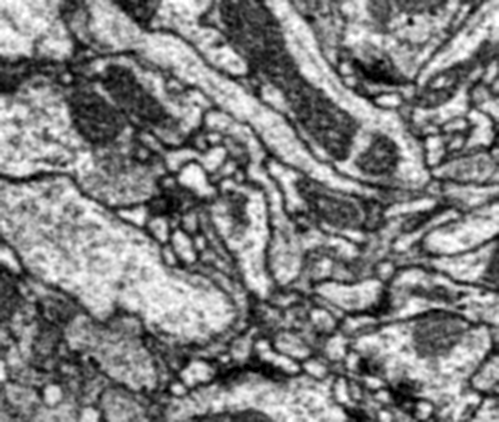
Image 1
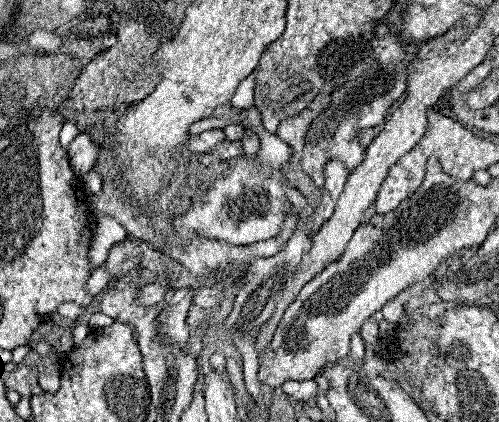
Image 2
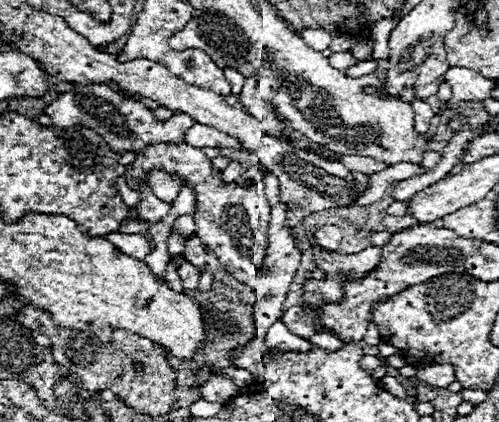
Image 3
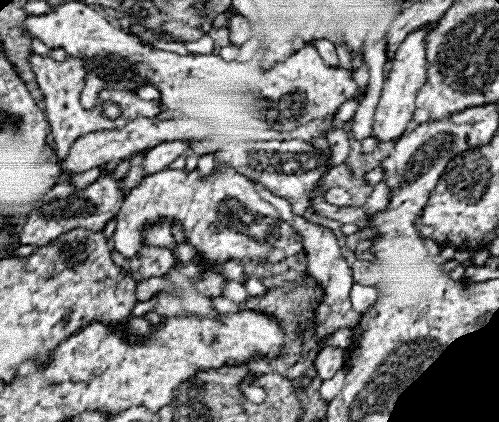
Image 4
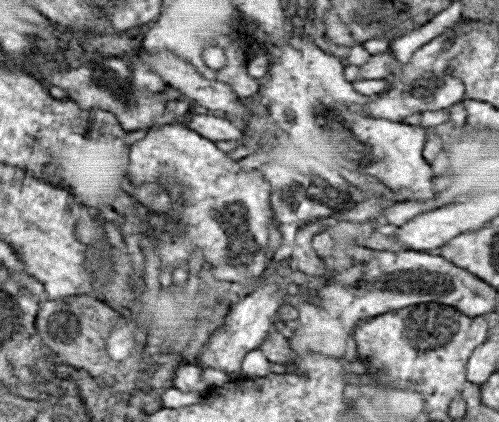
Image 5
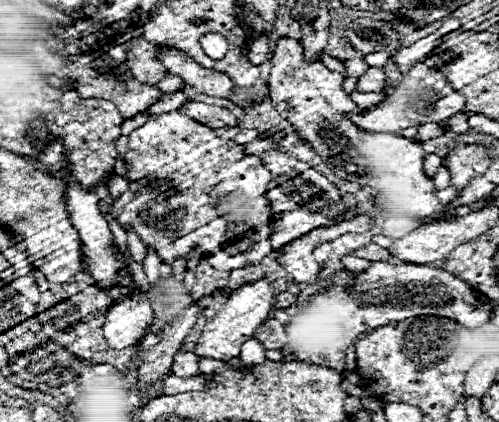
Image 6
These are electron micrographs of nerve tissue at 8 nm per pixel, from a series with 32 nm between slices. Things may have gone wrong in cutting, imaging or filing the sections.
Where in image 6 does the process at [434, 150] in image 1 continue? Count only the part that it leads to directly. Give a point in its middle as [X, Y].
[432, 165]

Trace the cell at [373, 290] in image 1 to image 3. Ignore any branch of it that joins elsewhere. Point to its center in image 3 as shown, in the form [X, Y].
[356, 265]

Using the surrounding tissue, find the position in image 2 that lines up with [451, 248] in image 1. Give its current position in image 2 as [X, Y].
[211, 409]

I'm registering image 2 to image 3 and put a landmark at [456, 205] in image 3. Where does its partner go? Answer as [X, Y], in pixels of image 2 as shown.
[212, 412]

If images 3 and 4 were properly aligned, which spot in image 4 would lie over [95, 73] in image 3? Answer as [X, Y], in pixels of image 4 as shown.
[48, 182]

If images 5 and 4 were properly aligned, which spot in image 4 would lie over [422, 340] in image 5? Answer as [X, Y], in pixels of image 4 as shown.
[473, 193]

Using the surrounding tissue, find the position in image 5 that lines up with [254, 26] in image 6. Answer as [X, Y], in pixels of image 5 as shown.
[255, 38]

